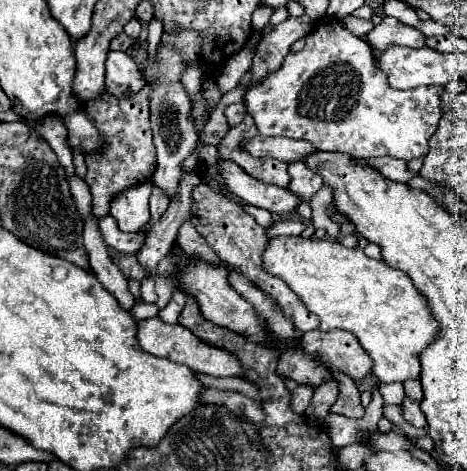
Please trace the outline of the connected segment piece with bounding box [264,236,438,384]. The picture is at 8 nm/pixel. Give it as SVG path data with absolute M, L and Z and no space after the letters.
M298 236L268 240L264 272L282 278L296 292L304 306L320 318L320 330L340 328L352 332L374 360L374 376L382 384L420 376L418 356L436 336L438 324L424 296L404 272L390 268L384 260L368 258L360 248Z

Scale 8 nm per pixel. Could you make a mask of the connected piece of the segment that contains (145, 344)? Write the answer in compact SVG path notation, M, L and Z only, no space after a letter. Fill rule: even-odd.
M158 316L146 318L146 320L138 320L136 338L138 338L138 344L140 344L140 348L144 352L168 358L168 360L172 360L176 364L184 364L184 366L192 368L194 372L202 372L202 374L210 374L210 376L242 376L244 374L244 368L240 366L240 362L236 360L236 356L232 356L230 352L224 352L220 348L208 346L206 342L198 340L182 324L170 326L170 324L164 324Z

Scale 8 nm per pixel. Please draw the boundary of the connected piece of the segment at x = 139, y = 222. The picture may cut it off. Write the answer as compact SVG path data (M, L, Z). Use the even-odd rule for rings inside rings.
M148 182L126 188L112 200L110 204L110 216L116 220L118 228L122 232L138 232L148 220L148 196L152 192L152 186Z

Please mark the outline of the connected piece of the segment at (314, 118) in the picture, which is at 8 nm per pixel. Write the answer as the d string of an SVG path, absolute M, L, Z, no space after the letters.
M324 18L306 36L306 46L300 52L288 52L282 66L266 74L242 98L246 114L254 118L258 134L262 136L286 136L294 140L306 140L318 150L344 152L356 158L390 156L400 160L412 160L426 156L428 140L438 128L440 112L440 88L412 88L394 90L388 86L386 74L380 72L374 60L374 52L368 42L348 32L338 20Z

